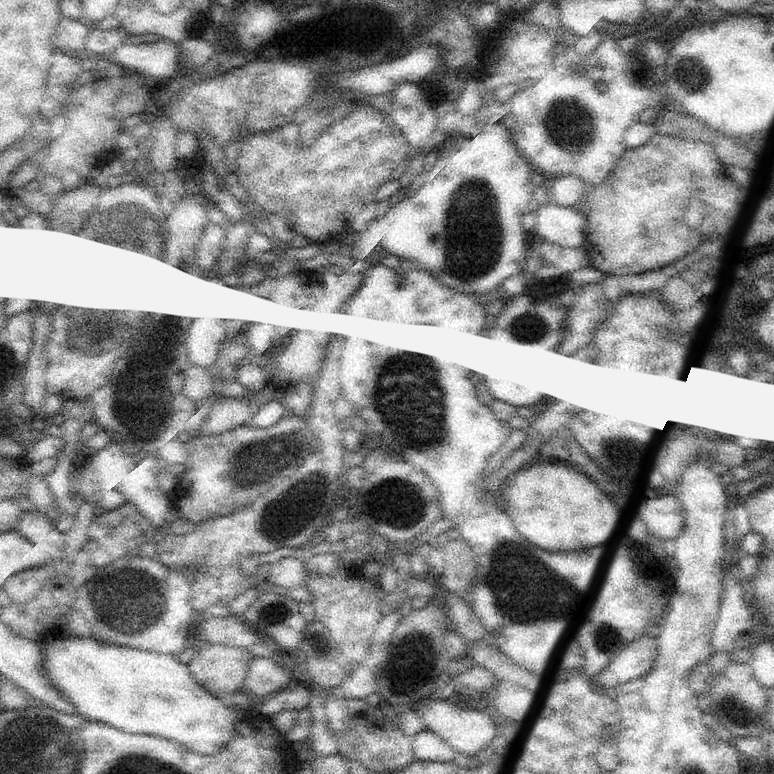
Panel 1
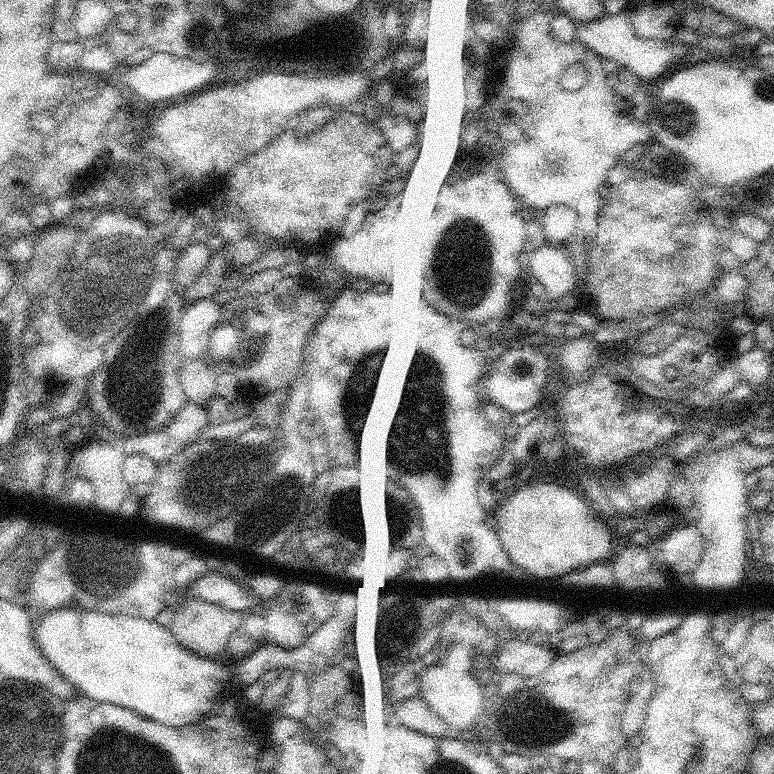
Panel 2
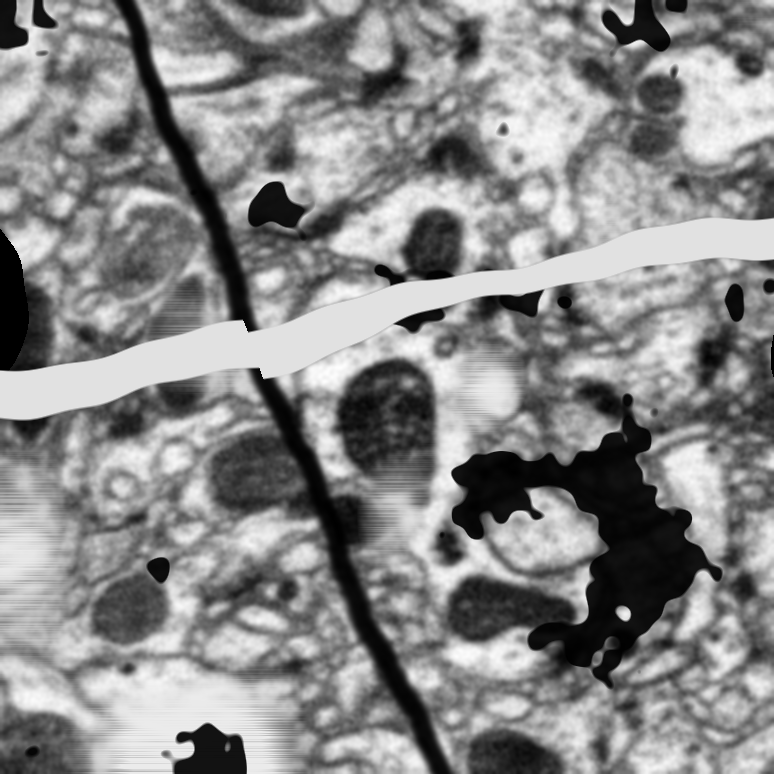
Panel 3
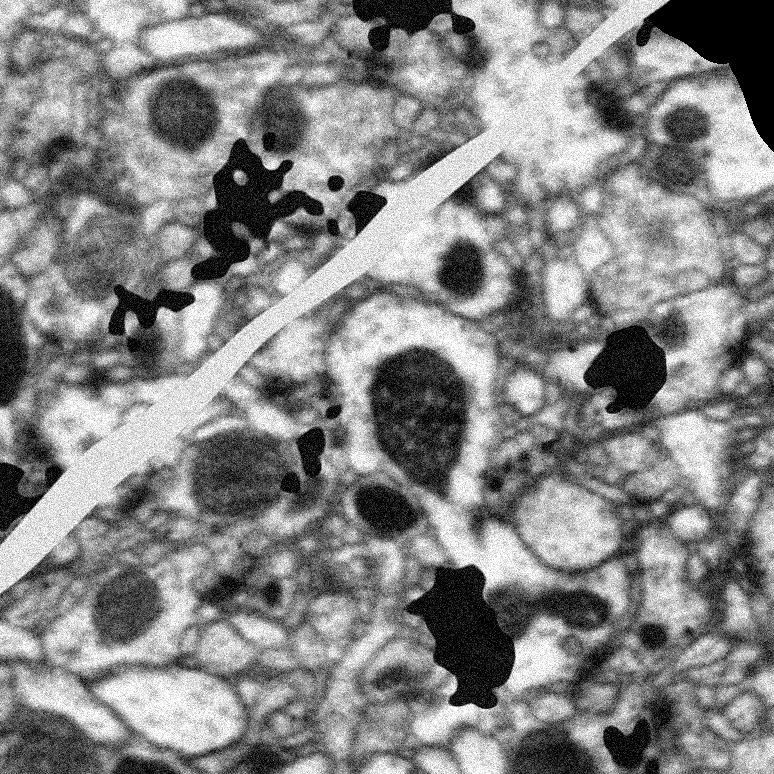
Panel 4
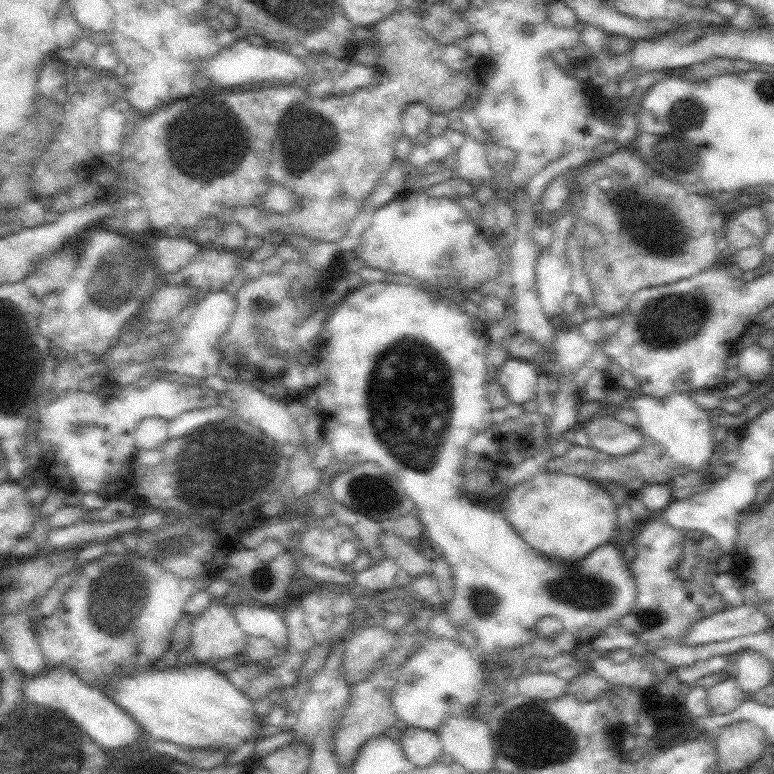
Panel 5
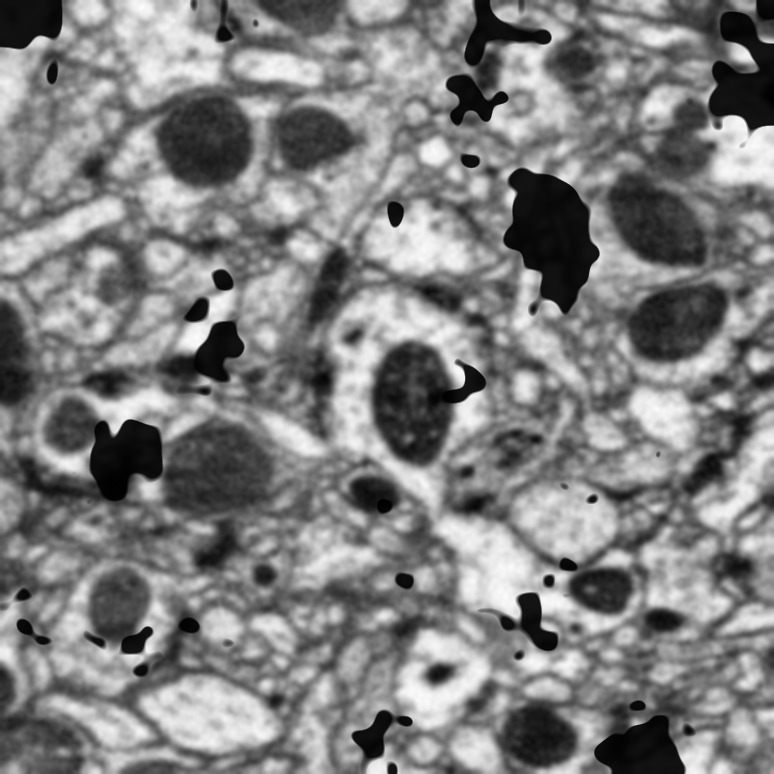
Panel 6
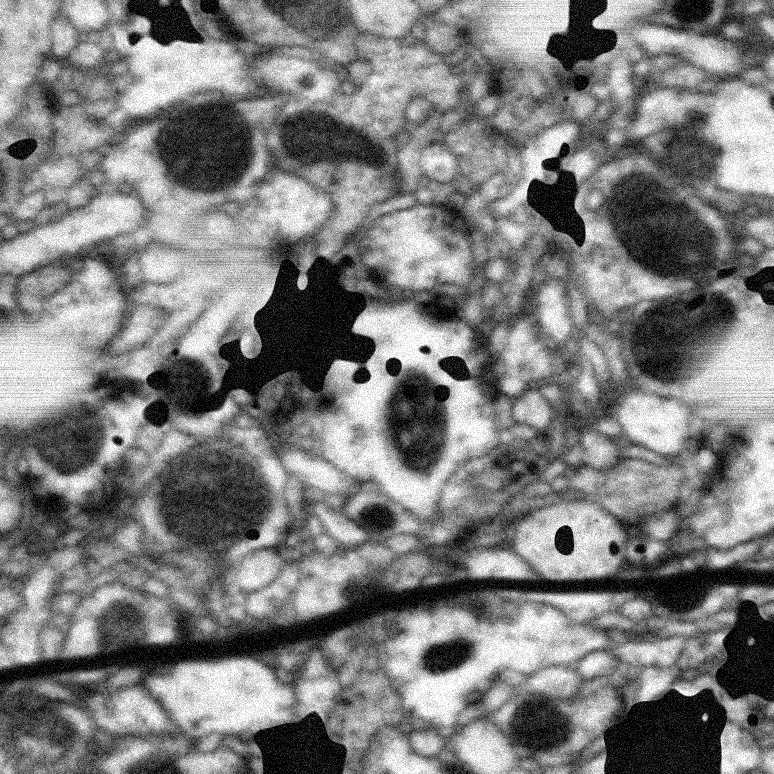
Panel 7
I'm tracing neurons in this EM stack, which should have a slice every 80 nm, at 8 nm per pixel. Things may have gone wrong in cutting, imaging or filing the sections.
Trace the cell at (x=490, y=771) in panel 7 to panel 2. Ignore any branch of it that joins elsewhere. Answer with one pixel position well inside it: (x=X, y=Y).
(x=460, y=701)

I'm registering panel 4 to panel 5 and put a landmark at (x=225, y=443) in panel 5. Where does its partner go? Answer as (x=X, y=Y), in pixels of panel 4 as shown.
(x=236, y=455)

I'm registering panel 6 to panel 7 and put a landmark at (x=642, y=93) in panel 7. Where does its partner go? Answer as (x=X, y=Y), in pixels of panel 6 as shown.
(x=642, y=89)

